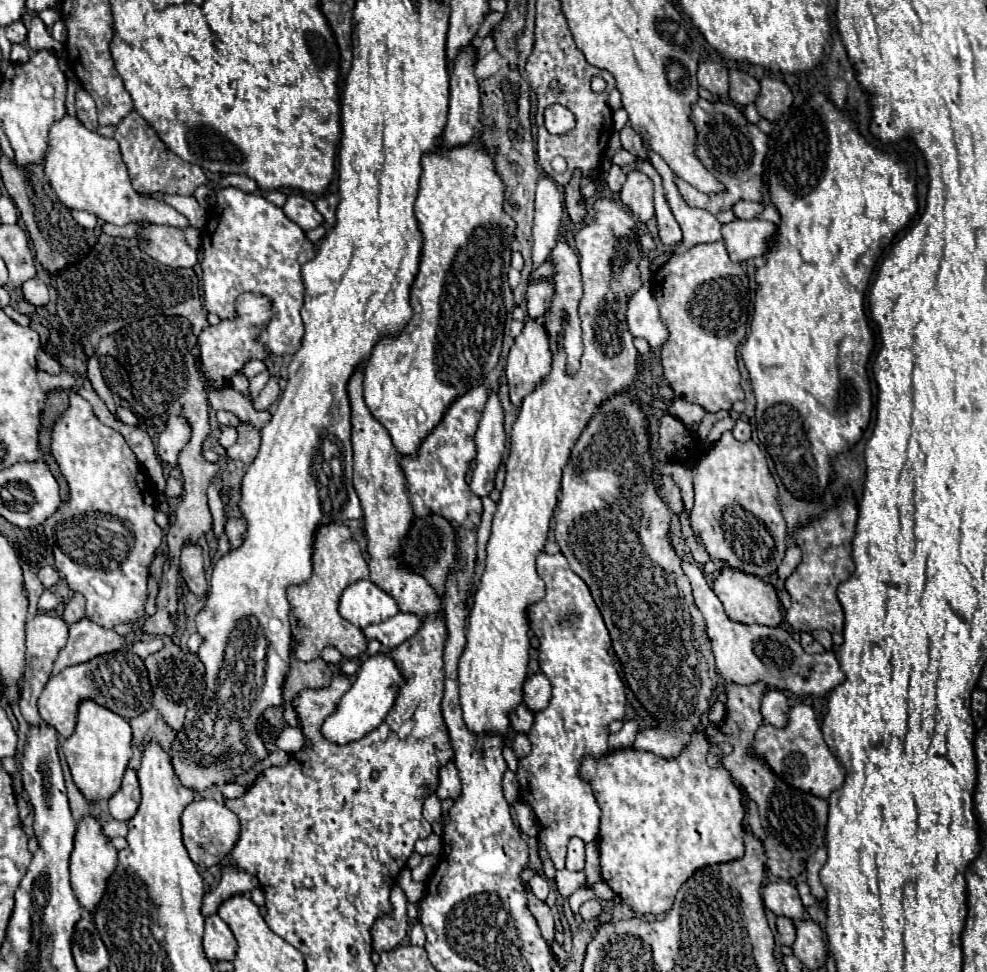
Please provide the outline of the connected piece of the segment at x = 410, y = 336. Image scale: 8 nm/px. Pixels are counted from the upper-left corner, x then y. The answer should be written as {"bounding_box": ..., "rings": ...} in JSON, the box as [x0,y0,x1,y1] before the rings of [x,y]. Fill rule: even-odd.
{"bounding_box":[363,142,515,454],"rings":[[[471,142],[467,146],[461,146],[461,148],[455,148],[447,154],[443,152],[437,152],[437,154],[429,154],[429,156],[423,156],[423,176],[421,176],[421,188],[419,188],[419,198],[415,202],[415,218],[417,218],[417,224],[419,224],[419,232],[423,236],[423,248],[421,248],[421,262],[419,262],[419,272],[413,280],[413,286],[411,286],[411,308],[413,308],[413,316],[411,320],[407,322],[407,326],[395,334],[395,336],[385,336],[381,338],[373,352],[371,352],[371,358],[365,366],[365,380],[363,380],[363,396],[365,396],[365,402],[367,402],[367,408],[371,410],[371,414],[387,428],[387,432],[391,434],[393,438],[393,444],[395,448],[401,452],[401,454],[415,454],[421,440],[439,424],[443,412],[447,410],[447,406],[457,398],[461,396],[463,392],[467,392],[469,388],[475,388],[479,384],[485,382],[485,376],[495,368],[497,360],[499,360],[499,352],[501,352],[501,340],[503,340],[503,328],[505,328],[505,318],[507,318],[507,310],[509,306],[513,306],[513,296],[511,296],[511,288],[509,288],[509,282],[507,282],[507,270],[509,270],[509,264],[511,264],[511,246],[509,246],[509,238],[515,230],[515,224],[513,220],[503,212],[501,204],[503,204],[503,192],[505,192],[505,186],[503,182],[499,180],[499,176],[495,174],[493,170],[493,160],[489,154],[485,154],[481,142]]]}

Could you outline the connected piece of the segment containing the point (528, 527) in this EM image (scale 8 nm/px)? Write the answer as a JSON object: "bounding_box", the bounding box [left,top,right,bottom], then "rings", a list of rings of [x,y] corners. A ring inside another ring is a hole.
{"bounding_box":[459,198,641,738],"rings":[[[599,198],[595,202],[595,220],[589,224],[589,226],[583,226],[577,236],[575,236],[575,246],[579,250],[579,264],[581,264],[581,274],[583,274],[583,298],[581,298],[581,304],[579,304],[579,316],[581,316],[581,322],[583,322],[583,346],[585,346],[585,352],[583,352],[583,358],[581,358],[581,368],[577,374],[573,376],[567,376],[565,374],[565,354],[559,350],[559,354],[553,356],[553,364],[551,364],[551,374],[545,378],[545,382],[535,390],[531,392],[525,400],[523,400],[523,406],[521,406],[521,412],[515,420],[515,426],[513,426],[513,432],[511,432],[511,452],[509,452],[509,458],[505,462],[507,466],[507,476],[505,476],[505,486],[501,490],[501,498],[497,502],[497,510],[493,514],[493,530],[491,530],[491,538],[487,542],[487,560],[485,560],[485,572],[481,576],[481,584],[473,596],[473,608],[471,608],[471,616],[469,616],[469,626],[467,626],[467,646],[463,650],[463,656],[459,660],[459,696],[461,696],[461,706],[463,706],[463,718],[465,718],[465,724],[469,726],[469,730],[473,730],[475,734],[501,734],[505,738],[507,730],[509,730],[509,716],[507,712],[513,710],[515,706],[521,704],[523,700],[523,680],[527,676],[527,662],[529,662],[529,616],[527,616],[527,610],[537,604],[541,600],[541,596],[545,596],[545,584],[543,580],[537,576],[537,570],[535,570],[535,558],[539,556],[539,552],[543,552],[543,546],[545,546],[545,540],[547,540],[547,534],[549,534],[549,524],[551,524],[551,516],[553,516],[553,510],[557,506],[557,494],[561,490],[561,470],[563,466],[567,464],[569,460],[569,454],[571,454],[571,448],[575,446],[579,434],[583,432],[583,428],[587,426],[589,418],[595,414],[597,406],[609,398],[609,394],[615,394],[615,392],[621,392],[629,386],[635,384],[637,376],[639,376],[639,352],[637,348],[633,346],[633,336],[629,334],[627,330],[627,324],[625,324],[625,304],[629,300],[629,294],[633,294],[639,286],[641,286],[641,278],[639,278],[639,270],[637,270],[637,264],[641,260],[641,250],[639,250],[639,244],[637,244],[637,236],[635,236],[635,220],[633,216],[617,202],[613,200],[605,200],[605,198]]]}

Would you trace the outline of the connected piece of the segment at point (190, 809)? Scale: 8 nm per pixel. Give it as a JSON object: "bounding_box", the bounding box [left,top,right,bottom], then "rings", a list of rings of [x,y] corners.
{"bounding_box":[181,800,239,868],"rings":[[[195,800],[191,802],[183,814],[181,814],[181,826],[183,826],[183,844],[191,856],[191,860],[201,866],[209,868],[213,864],[221,864],[225,854],[231,852],[237,836],[239,836],[239,820],[237,816],[225,808],[223,802],[215,800]]]}

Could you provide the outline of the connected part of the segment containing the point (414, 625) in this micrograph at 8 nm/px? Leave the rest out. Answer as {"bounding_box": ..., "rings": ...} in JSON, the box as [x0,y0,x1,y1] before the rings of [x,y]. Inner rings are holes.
{"bounding_box":[363,612,421,650],"rings":[[[399,612],[397,616],[389,618],[389,620],[363,628],[363,634],[367,640],[373,640],[373,638],[379,640],[383,644],[383,648],[389,650],[389,648],[395,648],[397,644],[405,642],[407,638],[411,638],[419,626],[421,626],[421,622],[417,616]]]}

